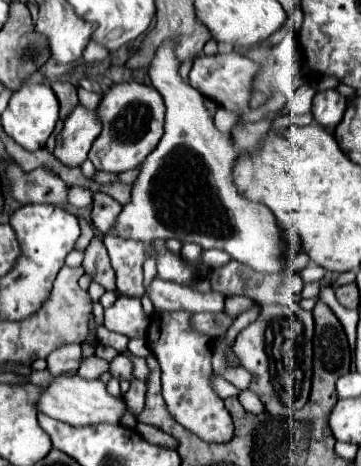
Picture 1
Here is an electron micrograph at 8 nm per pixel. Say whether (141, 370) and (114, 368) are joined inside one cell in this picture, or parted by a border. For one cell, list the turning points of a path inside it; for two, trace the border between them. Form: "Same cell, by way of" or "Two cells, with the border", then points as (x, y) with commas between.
Two cells, with the border (123, 353), (124, 356), (128, 356), (128, 358), (130, 358), (134, 365), (134, 377)

